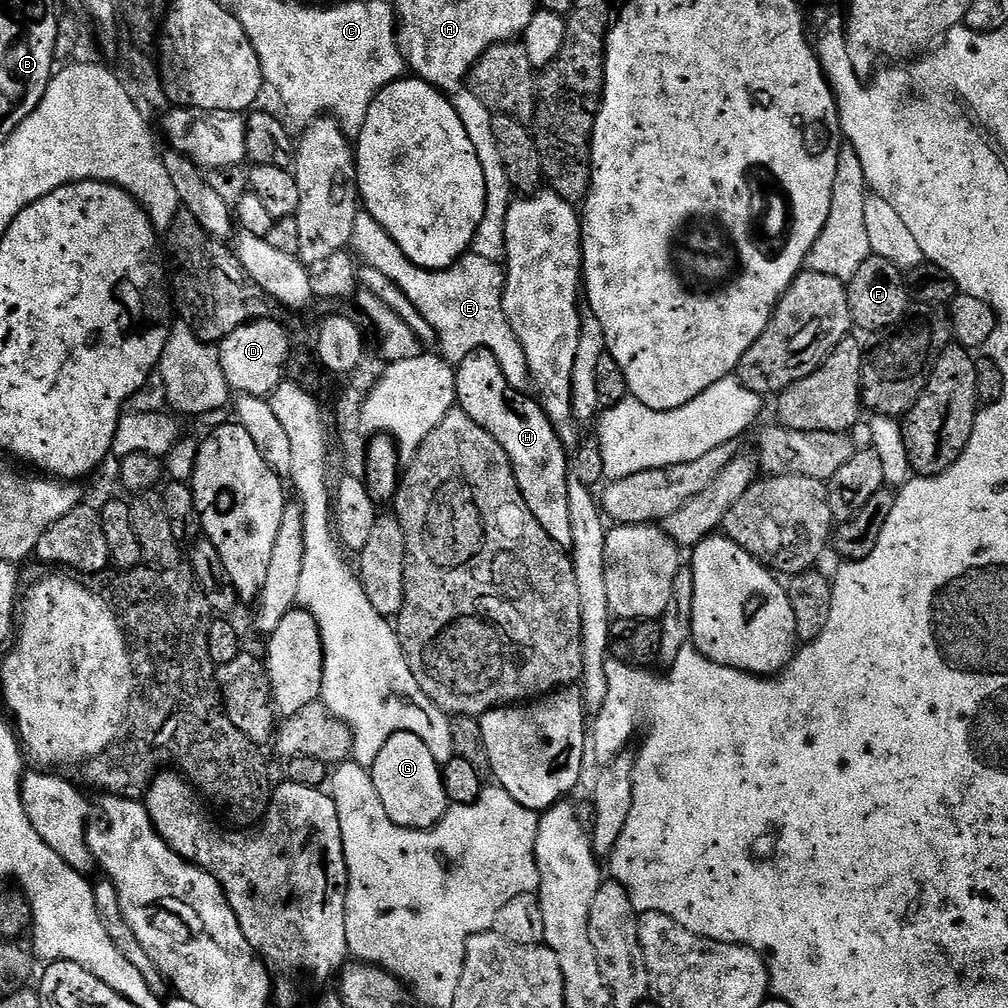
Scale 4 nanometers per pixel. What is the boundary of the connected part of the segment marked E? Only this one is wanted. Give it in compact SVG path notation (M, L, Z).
M363 210L356 213L351 247L356 248L355 255L357 257L360 255L367 267L382 270L382 274L386 274L386 278L395 282L404 291L406 298L410 298L412 305L423 314L426 322L430 322L430 326L434 326L438 337L438 348L441 348L439 351L444 360L453 366L458 366L463 362L465 356L477 350L492 352L496 355L496 361L500 363L500 369L506 374L512 388L520 390L525 387L524 383L529 383L526 354L503 310L505 269L499 263L487 261L486 258L480 258L473 254L465 254L448 268L439 270L420 268L414 262L410 262L410 258L406 258L406 254L402 254L402 250L392 241L390 234L386 234L383 226L371 214Z

